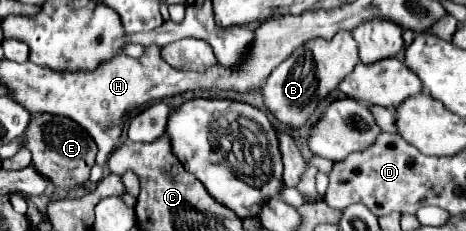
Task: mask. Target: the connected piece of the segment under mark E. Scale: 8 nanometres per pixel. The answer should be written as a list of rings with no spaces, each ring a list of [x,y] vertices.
[[[37,114],[31,118],[29,130],[25,130],[23,136],[23,148],[33,154],[33,168],[39,174],[45,174],[45,178],[49,178],[49,182],[57,188],[83,186],[89,180],[89,172],[97,156],[97,144],[85,128],[81,128],[71,118],[53,114]]]

